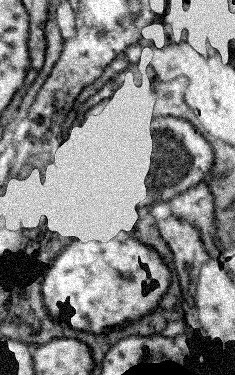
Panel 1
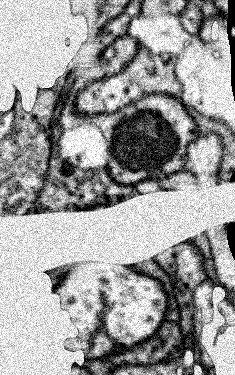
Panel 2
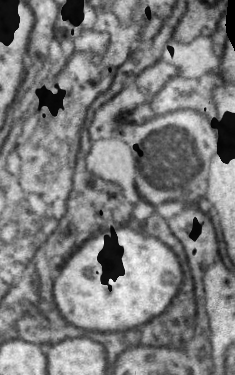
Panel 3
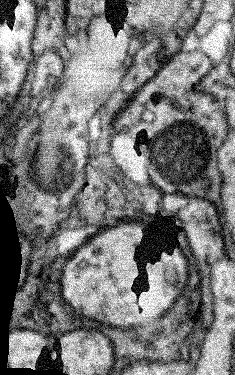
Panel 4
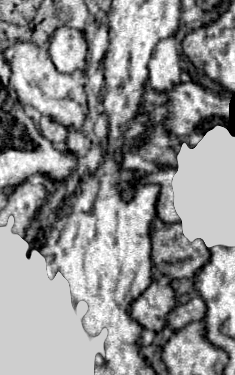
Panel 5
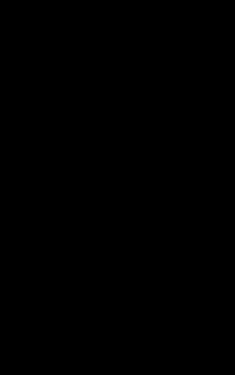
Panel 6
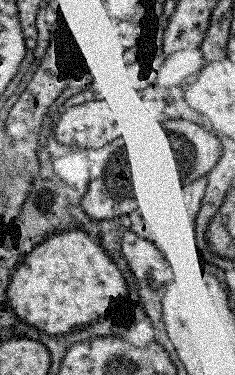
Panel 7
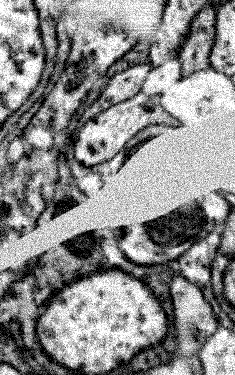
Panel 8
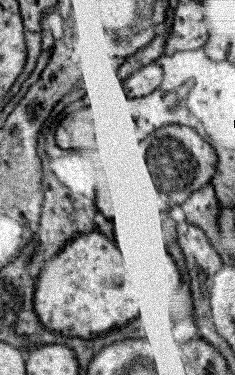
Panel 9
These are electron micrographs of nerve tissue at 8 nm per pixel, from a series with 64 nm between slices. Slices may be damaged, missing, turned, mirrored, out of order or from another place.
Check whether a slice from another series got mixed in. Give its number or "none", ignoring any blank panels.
5

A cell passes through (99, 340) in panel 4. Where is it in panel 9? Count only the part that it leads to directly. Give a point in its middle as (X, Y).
(51, 372)

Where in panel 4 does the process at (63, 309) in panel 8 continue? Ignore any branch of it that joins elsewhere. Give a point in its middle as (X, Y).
(119, 278)

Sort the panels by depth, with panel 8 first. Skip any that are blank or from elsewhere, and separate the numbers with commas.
8, 7, 9, 1, 2, 3, 4

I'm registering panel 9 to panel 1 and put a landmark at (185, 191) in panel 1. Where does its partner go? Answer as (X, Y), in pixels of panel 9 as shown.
(197, 194)

